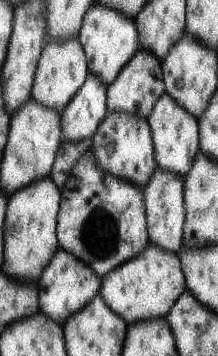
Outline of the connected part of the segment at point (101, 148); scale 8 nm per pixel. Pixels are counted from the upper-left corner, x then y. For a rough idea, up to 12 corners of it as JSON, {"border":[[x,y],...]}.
{"border":[[106,112],[89,151],[145,189],[157,168],[148,118]]}

